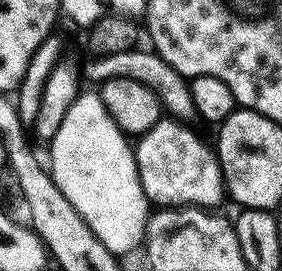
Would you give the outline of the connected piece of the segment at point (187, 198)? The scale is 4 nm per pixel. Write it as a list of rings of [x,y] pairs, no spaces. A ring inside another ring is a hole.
[[[163,118],[158,121],[156,126],[152,126],[152,130],[145,132],[142,137],[137,141],[136,147],[134,148],[134,160],[138,164],[138,173],[140,174],[140,182],[144,186],[144,194],[146,199],[150,201],[151,205],[158,206],[158,204],[166,204],[162,206],[169,206],[174,210],[181,210],[183,208],[200,208],[203,210],[214,210],[217,209],[217,204],[221,202],[222,196],[224,200],[224,185],[222,183],[222,168],[218,164],[218,157],[215,149],[210,148],[205,144],[204,141],[200,140],[190,129],[187,123],[181,120],[175,120],[173,118]]]

